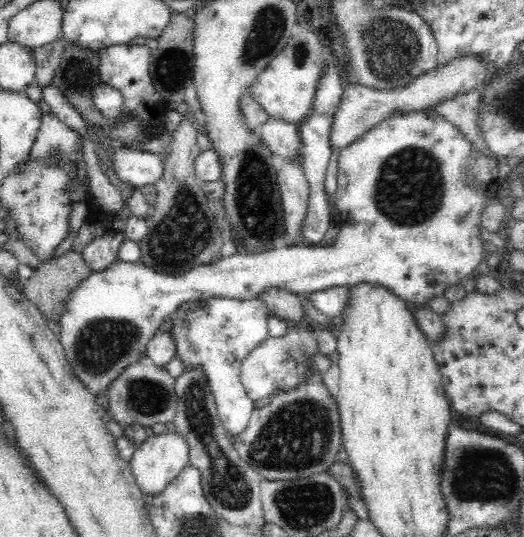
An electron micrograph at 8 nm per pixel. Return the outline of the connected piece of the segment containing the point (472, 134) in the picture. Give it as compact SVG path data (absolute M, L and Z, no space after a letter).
M475 89L469 93L457 94L453 99L444 100L433 109L441 117L451 122L455 127L461 130L463 137L471 142L471 146L485 154L485 156L495 156L490 153L484 141L482 140L482 133L478 126L478 109L481 105L479 89Z

